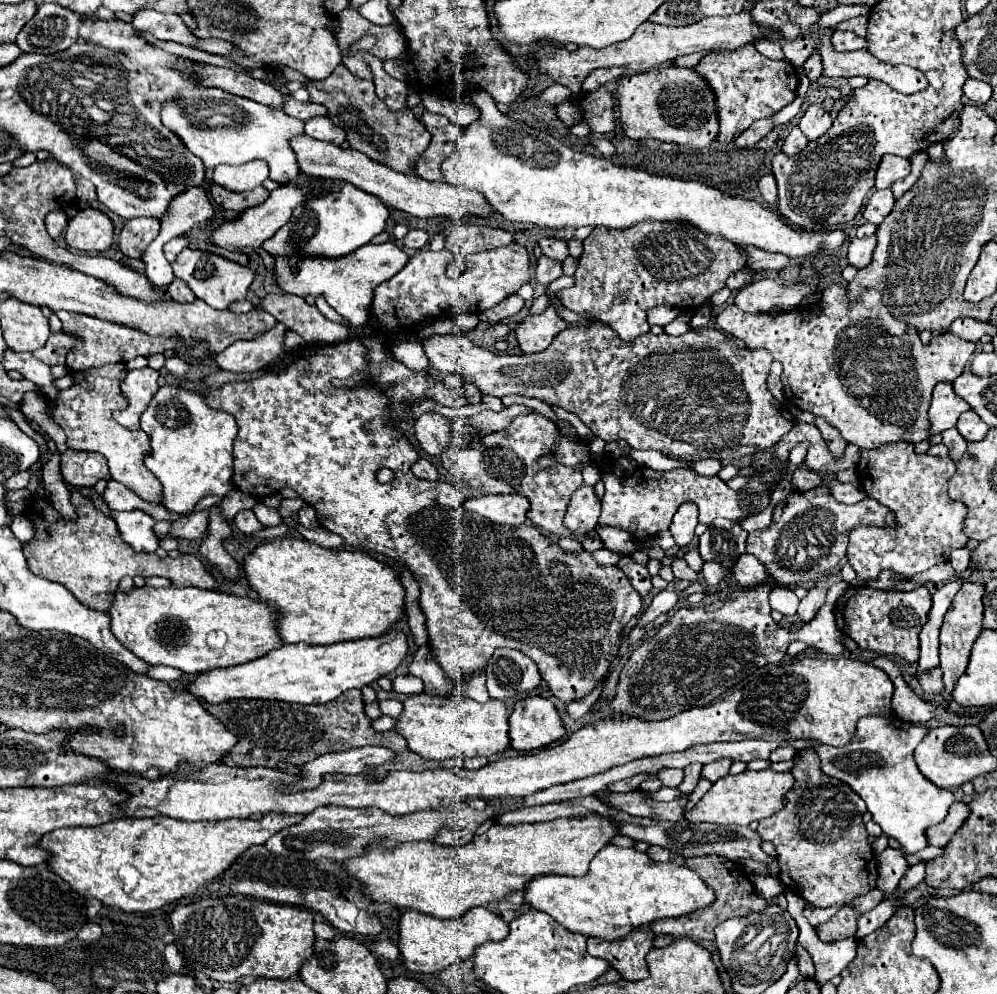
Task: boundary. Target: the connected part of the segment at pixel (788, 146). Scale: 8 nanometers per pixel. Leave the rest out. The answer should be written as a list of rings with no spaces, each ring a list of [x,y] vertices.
[[[793,126],[791,128],[791,132],[789,132],[789,136],[785,138],[785,142],[783,142],[783,152],[785,154],[799,154],[805,146],[807,146],[807,138],[805,138],[805,134],[799,130],[799,126]]]

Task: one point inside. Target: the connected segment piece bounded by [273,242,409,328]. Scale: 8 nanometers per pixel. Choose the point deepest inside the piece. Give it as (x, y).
(346, 283)

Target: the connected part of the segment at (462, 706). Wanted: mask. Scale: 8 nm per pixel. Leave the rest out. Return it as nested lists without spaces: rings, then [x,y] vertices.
[[[427,692],[407,696],[403,712],[397,718],[397,732],[401,732],[413,752],[427,760],[445,758],[471,758],[503,754],[509,748],[509,710],[503,700],[489,700],[479,704],[471,698],[455,704],[449,698],[433,696]]]

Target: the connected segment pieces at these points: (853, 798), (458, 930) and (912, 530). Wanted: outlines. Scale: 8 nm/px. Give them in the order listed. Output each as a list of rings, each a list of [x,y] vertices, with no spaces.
[[[813,750],[795,754],[795,786],[785,796],[785,808],[759,822],[757,832],[773,842],[779,860],[779,880],[811,902],[827,908],[837,902],[851,902],[875,888],[877,858],[869,844],[869,834],[861,822],[865,802],[843,782],[821,772]]]
[[[471,908],[467,914],[455,920],[439,920],[423,912],[407,910],[399,918],[399,952],[403,964],[411,972],[421,974],[435,974],[451,964],[473,956],[475,948],[489,942],[489,940],[503,940],[509,934],[509,924],[501,920],[501,916],[489,912],[487,908]]]
[[[893,442],[877,450],[863,450],[857,474],[867,496],[895,514],[895,524],[891,528],[863,526],[851,530],[847,558],[857,578],[877,578],[885,568],[915,576],[935,564],[947,562],[955,548],[967,544],[969,538],[963,534],[967,506],[951,500],[947,494],[947,482],[955,474],[955,464],[949,456],[935,458],[929,454],[915,454],[913,444]]]

